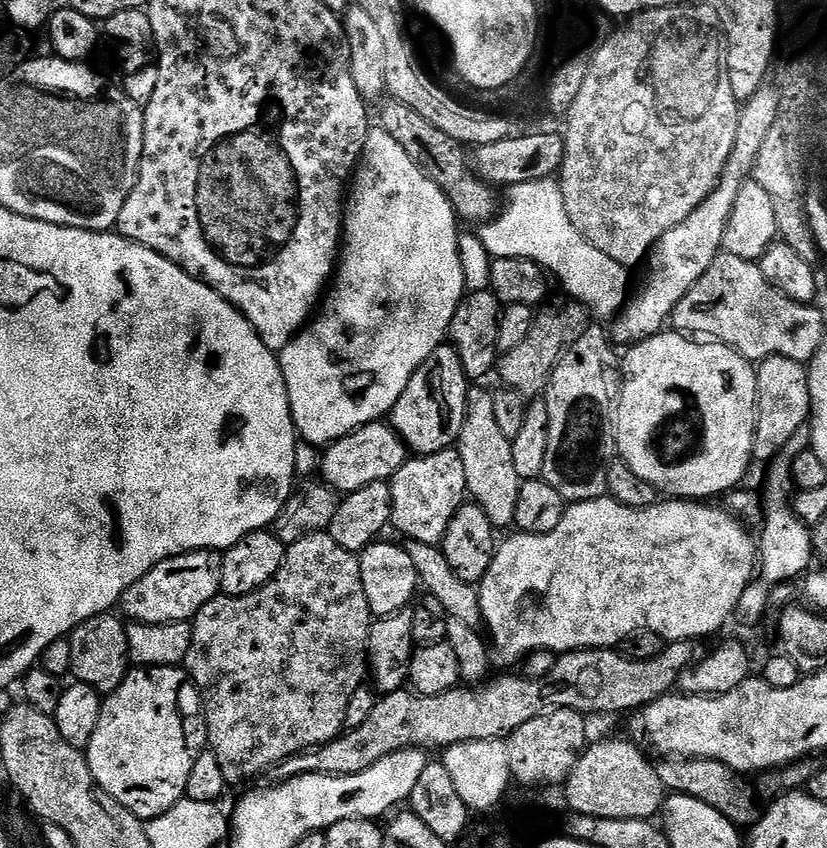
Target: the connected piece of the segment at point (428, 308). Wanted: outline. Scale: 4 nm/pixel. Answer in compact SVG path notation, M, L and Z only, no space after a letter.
M373 127L366 138L364 153L360 156L359 165L350 184L350 191L346 196L342 255L339 257L338 267L335 269L334 279L323 297L322 307L319 309L320 317L318 317L318 312L315 319L278 353L282 378L286 382L288 391L292 420L296 424L296 431L303 443L327 446L334 443L335 440L341 440L344 436L358 431L362 426L383 421L391 413L394 402L398 402L402 390L406 390L410 378L423 366L426 358L430 358L433 350L445 343L448 327L454 318L454 310L458 310L461 300L466 295L462 264L459 261L461 233L458 229L456 230L456 224L458 225L456 211L450 206L443 190L417 166L414 158L410 158L410 154L406 154L406 150L402 150L402 146L398 146L398 142L394 142L394 138L390 138L390 134L386 134L384 128Z

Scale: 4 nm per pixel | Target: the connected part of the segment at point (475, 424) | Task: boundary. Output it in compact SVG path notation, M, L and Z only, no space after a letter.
M472 386L468 390L466 418L460 431L458 451L462 466L466 469L466 486L468 496L490 518L493 529L512 528L515 525L514 510L518 510L518 490L522 483L518 470L514 470L512 442L502 434L494 414L494 398L484 386Z

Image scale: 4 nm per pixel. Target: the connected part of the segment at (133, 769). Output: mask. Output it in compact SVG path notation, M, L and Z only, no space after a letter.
M133 667L118 690L107 693L100 705L98 727L90 738L86 755L90 774L110 798L114 798L139 820L149 821L166 814L179 800L185 799L186 782L190 782L190 769L198 762L198 754L206 751L208 725L204 718L204 705L200 691L190 682L183 667Z

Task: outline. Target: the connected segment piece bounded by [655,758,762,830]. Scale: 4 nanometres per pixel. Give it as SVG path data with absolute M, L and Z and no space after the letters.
M660 758L655 761L658 770L658 778L662 778L665 789L669 793L677 796L693 796L702 802L706 802L710 806L714 806L714 810L718 810L726 818L730 818L730 822L741 830L751 829L762 815L762 804L756 801L756 792L747 784L745 777L739 772L735 772L730 766L726 766L717 760L694 760L691 758Z

